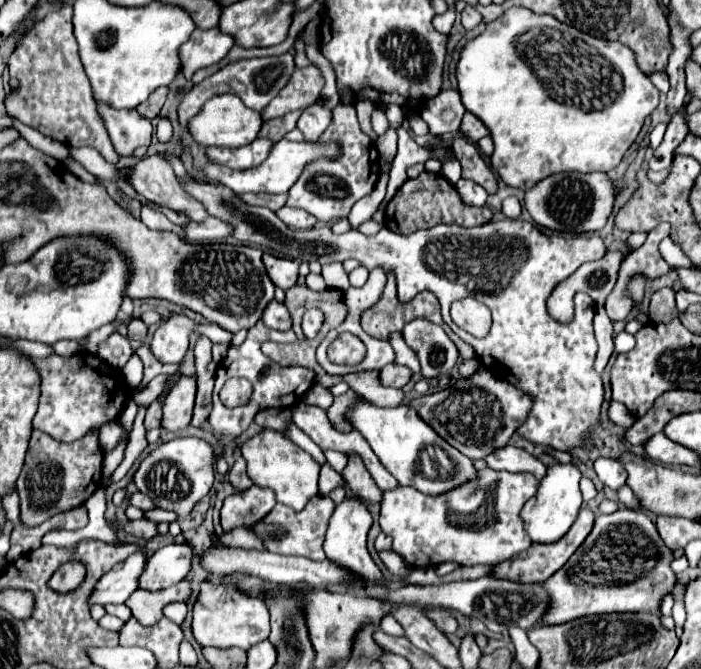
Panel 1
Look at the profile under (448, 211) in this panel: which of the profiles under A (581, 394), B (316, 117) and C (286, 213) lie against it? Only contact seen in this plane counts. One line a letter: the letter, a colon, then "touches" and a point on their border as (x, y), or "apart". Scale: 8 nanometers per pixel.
A: touches (436, 225)
B: apart
C: apart

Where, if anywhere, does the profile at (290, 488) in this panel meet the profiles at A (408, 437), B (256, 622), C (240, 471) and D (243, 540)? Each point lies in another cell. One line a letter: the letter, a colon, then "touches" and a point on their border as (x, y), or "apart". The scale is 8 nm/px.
A: apart
B: apart
C: touches (246, 469)
D: apart

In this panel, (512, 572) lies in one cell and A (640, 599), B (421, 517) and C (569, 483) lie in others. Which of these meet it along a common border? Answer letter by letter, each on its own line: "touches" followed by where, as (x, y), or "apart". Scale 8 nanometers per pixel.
A: touches (574, 551)
B: touches (512, 556)
C: touches (564, 533)

